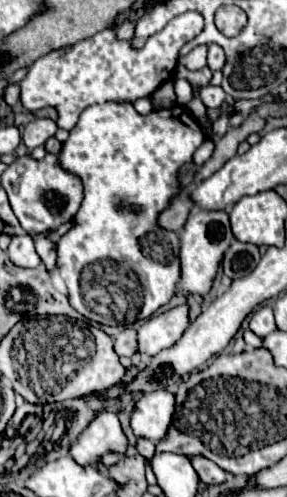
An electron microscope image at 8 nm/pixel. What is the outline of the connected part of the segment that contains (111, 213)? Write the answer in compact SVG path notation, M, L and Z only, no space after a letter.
M106 102L106 106L88 106L82 114L78 124L70 130L70 138L68 142L64 142L62 152L60 152L60 162L66 170L78 174L84 182L84 200L82 206L74 218L76 226L66 232L60 240L58 240L58 272L64 278L66 286L68 286L68 298L74 310L78 310L82 316L86 316L88 320L106 324L106 326L120 326L120 324L130 324L136 320L144 320L150 318L160 306L168 304L168 300L174 296L176 292L176 284L180 278L180 270L178 270L178 246L180 240L174 232L166 232L156 224L158 214L170 204L170 200L178 194L178 168L186 162L192 160L192 154L196 152L196 148L204 142L204 130L200 128L200 124L186 112L186 108L182 106L172 106L172 108L162 108L162 110L152 110L152 114L148 116L140 116L134 106L122 106L118 102Z

